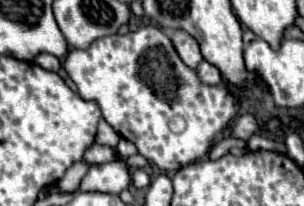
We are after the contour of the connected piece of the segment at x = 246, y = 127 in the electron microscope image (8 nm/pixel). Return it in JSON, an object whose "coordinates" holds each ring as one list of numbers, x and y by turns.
{"coordinates":[[241,115,233,121,233,137,239,137,239,139,249,139,259,129,261,125,255,119,255,115]]}

